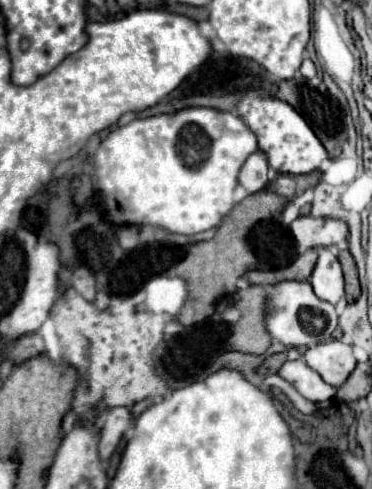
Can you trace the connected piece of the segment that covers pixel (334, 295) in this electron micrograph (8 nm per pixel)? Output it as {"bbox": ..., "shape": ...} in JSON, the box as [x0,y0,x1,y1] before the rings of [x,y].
{"bbox":[310,249,344,305],"shape":[[[320,249],[318,263],[310,275],[310,285],[314,293],[332,305],[344,297],[344,277],[338,257],[330,249]]]}

